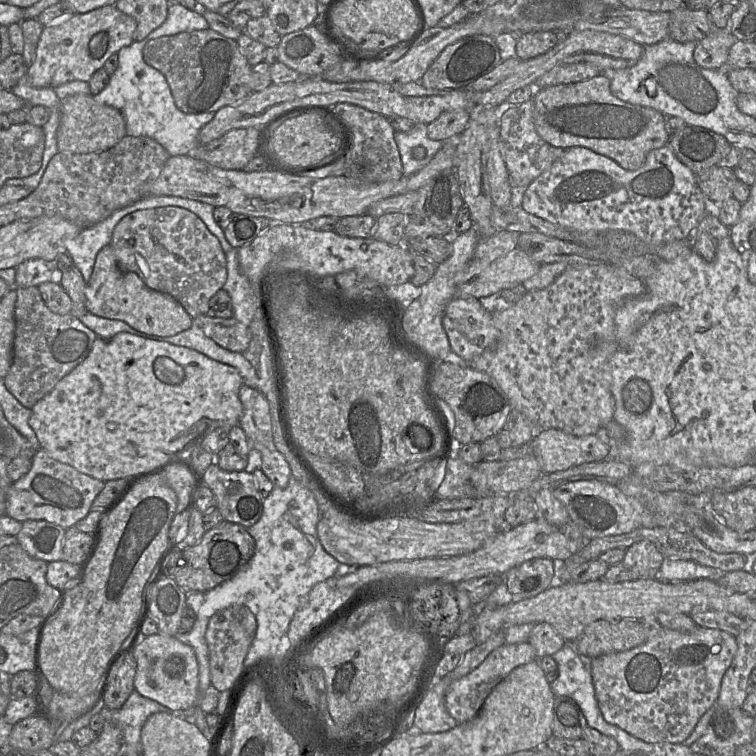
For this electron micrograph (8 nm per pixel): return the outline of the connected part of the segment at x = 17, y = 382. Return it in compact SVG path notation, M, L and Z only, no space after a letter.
M36 286L15 289L13 358L3 380L7 390L31 410L64 376L86 359L98 336L70 313L53 313Z

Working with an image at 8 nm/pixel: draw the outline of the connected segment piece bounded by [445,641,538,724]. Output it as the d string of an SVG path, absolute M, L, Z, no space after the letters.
M529 641L518 644L503 644L493 650L486 659L468 675L455 680L447 688L445 705L449 714L459 723L472 720L481 710L494 687L516 667L538 660Z

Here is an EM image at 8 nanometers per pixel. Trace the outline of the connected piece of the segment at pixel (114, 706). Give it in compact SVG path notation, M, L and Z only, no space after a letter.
M134 653L120 659L112 668L108 687L104 696L105 706L111 710L119 710L134 690L137 661Z

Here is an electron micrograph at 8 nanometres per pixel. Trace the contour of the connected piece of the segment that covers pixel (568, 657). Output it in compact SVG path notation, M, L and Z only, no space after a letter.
M567 644L559 651L552 655L557 662L559 676L550 684L552 693L555 696L568 696L574 699L581 708L589 727L599 731L600 733L614 738L619 744L620 751L642 751L646 754L661 754L657 745L647 743L638 739L616 725L607 723L599 709L599 705L595 696L595 689L590 672L590 660L581 657L573 644Z

